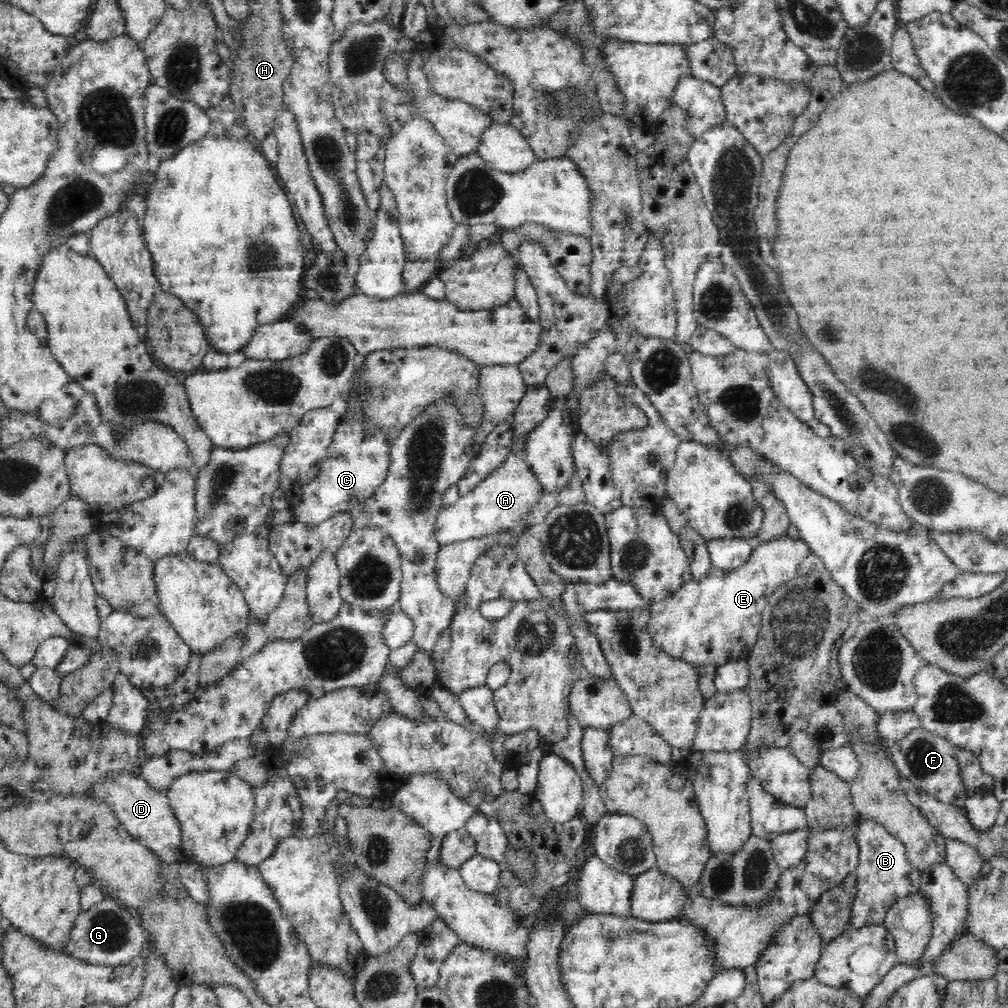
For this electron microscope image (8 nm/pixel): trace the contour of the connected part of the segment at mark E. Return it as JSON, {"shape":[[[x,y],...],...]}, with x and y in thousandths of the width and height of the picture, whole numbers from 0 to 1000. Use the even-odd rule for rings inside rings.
{"shape":[[[782,532],[774,536],[766,536],[762,540],[751,540],[747,545],[744,557],[733,563],[719,565],[712,562],[705,562],[694,574],[687,574],[671,584],[663,593],[648,598],[640,617],[640,629],[648,643],[657,646],[667,653],[677,654],[691,663],[704,661],[718,661],[730,656],[742,656],[750,641],[750,633],[756,625],[756,611],[764,591],[783,575],[790,573],[794,560],[804,550],[796,536],[786,536]]]}

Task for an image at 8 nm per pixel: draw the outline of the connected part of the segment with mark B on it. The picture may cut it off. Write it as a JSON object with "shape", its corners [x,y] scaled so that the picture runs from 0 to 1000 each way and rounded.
{"shape":[[[855,812],[849,820],[849,836],[852,842],[850,867],[850,885],[846,899],[845,921],[857,918],[876,917],[881,903],[899,890],[912,883],[914,863],[901,852],[900,839],[880,823],[873,814]]]}

